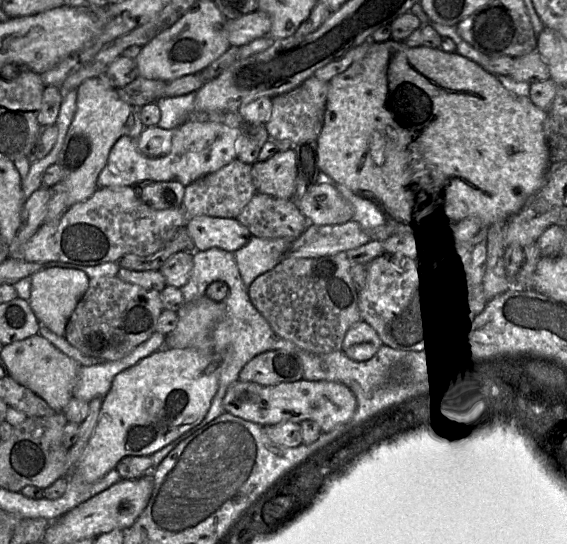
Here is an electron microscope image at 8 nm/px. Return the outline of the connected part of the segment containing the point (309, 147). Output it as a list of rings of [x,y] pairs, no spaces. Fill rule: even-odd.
[[[316,140],[299,143],[292,147],[296,154],[297,175],[293,200],[300,199],[316,183],[320,172],[318,167],[318,144]]]

